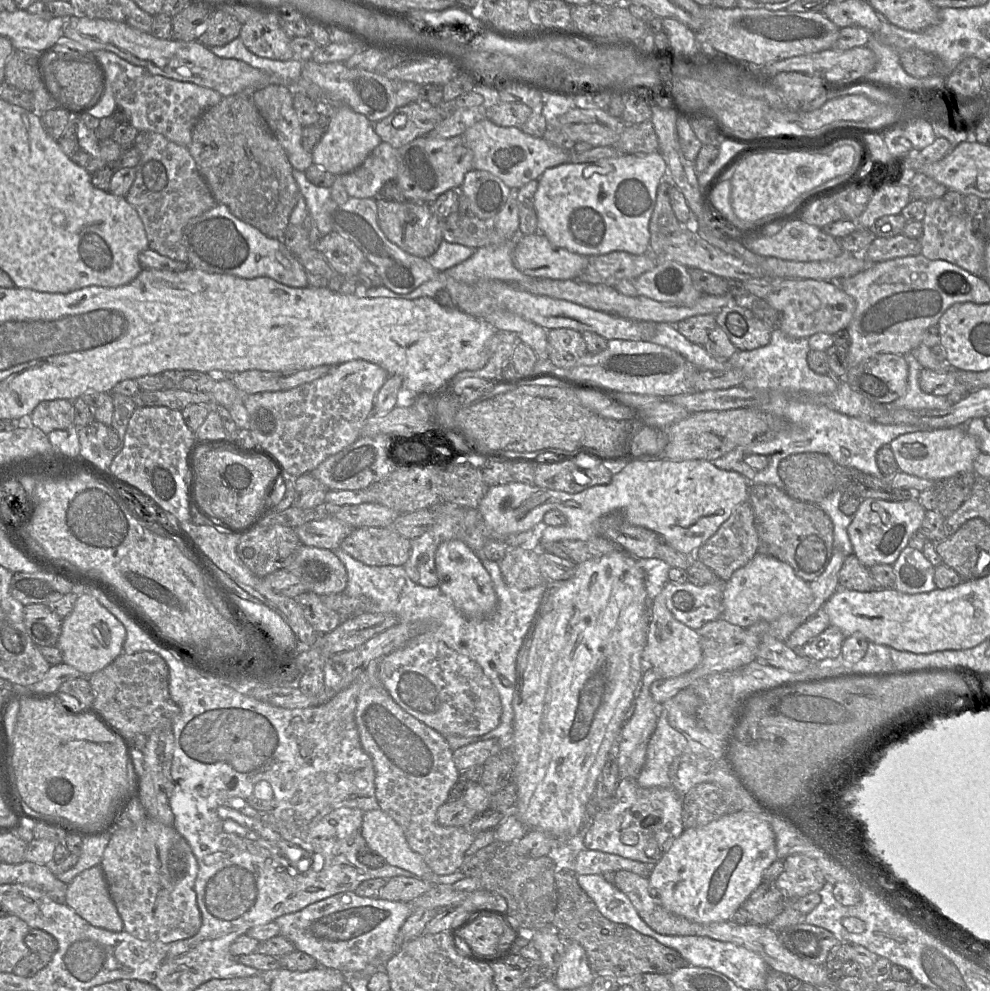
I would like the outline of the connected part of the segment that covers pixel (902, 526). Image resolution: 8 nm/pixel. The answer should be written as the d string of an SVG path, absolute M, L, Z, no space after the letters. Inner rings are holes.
M867 498L861 500L858 510L847 532L853 546L854 555L868 569L877 564L893 565L902 550L908 546L910 537L920 529L926 510L917 500L890 502L881 499ZM875 502L884 509L889 516L889 522L884 524L880 515L872 508Z

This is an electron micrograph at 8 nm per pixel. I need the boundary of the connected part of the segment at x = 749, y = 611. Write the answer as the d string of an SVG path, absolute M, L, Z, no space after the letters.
M757 553L747 565L737 569L723 584L723 614L721 618L731 624L748 628L759 620L771 622L784 614L801 613L812 601L813 594L809 583L799 578L789 564L768 554Z

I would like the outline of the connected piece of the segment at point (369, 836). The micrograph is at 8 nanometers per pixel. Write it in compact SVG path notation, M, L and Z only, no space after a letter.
M380 808L364 814L362 836L366 844L388 864L426 881L435 875L422 856L409 847L401 827Z

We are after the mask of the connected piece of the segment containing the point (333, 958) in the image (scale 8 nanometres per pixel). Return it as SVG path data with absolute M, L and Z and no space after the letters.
M348 891L279 916L274 921L279 926L280 935L289 939L295 950L315 958L318 966L349 975L362 973L368 966L384 969L386 962L399 950L397 936L411 913L409 903L360 897Z

